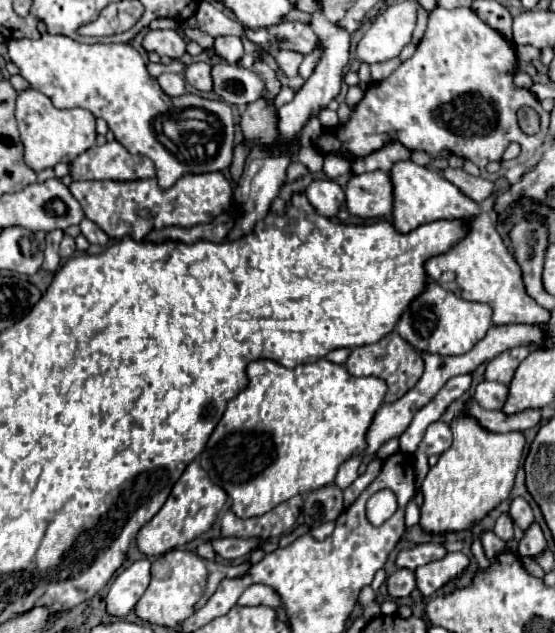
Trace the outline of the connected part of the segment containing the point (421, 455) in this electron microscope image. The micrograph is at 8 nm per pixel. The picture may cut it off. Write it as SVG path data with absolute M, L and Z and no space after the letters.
M434 422L428 426L420 446L414 452L414 470L416 470L416 490L422 484L422 480L426 478L430 466L428 466L428 458L430 456L440 456L444 450L448 450L452 444L452 432L450 426L444 422Z

